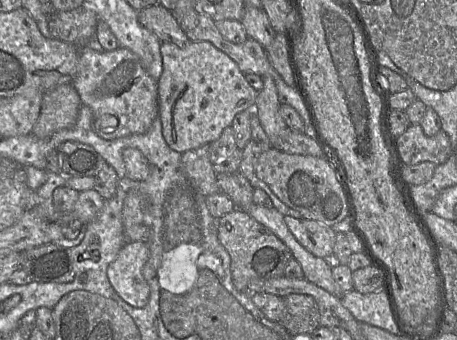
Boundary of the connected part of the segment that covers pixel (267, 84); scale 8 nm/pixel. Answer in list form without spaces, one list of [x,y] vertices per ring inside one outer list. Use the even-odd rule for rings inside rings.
[[[270,75],[261,76],[263,88],[258,91],[253,114],[255,114],[268,135],[271,147],[279,149],[279,137],[286,130],[287,124],[280,114],[280,101],[275,81]]]

